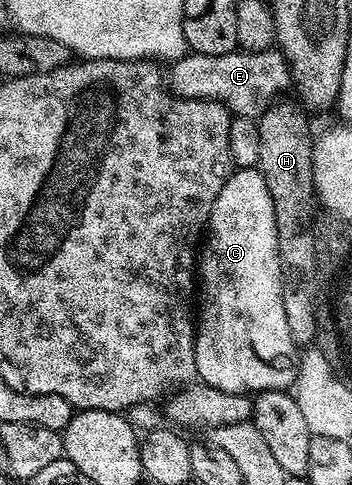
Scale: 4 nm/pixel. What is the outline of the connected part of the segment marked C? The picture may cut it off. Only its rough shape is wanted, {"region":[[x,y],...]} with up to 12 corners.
{"region":[[257,168],[199,256],[200,383],[288,389],[275,206]]}

